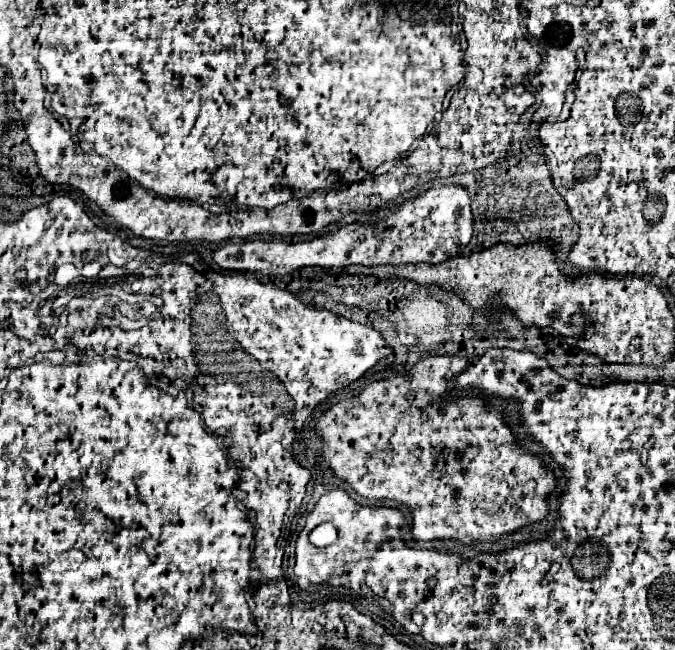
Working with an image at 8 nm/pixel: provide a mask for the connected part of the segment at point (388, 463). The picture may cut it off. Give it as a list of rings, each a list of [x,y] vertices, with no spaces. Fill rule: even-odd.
[[[432,355],[432,357],[426,357],[426,359],[420,359],[418,363],[414,363],[414,367],[406,373],[406,375],[391,375],[381,379],[381,365],[389,365],[389,360],[382,360],[373,368],[368,370],[364,377],[366,378],[365,387],[369,384],[370,387],[363,388],[364,391],[357,395],[354,395],[352,399],[346,399],[346,401],[338,401],[334,403],[320,419],[318,419],[318,425],[316,425],[316,433],[320,435],[322,439],[322,457],[326,461],[326,465],[334,471],[334,475],[342,481],[346,481],[358,495],[366,497],[366,499],[392,499],[392,501],[398,501],[402,505],[406,505],[412,513],[412,539],[414,541],[432,541],[432,539],[444,539],[444,541],[450,541],[450,539],[456,539],[464,545],[470,545],[472,541],[496,541],[504,535],[510,535],[510,533],[516,533],[516,531],[522,531],[524,527],[532,525],[532,523],[540,523],[544,521],[544,517],[550,513],[548,509],[548,495],[556,489],[558,485],[558,479],[556,475],[552,473],[552,469],[536,455],[532,455],[530,451],[522,449],[516,445],[516,433],[510,431],[504,415],[500,409],[490,409],[486,407],[486,401],[482,397],[458,397],[458,399],[448,399],[446,397],[450,395],[450,385],[452,381],[456,379],[456,375],[460,375],[460,372],[466,369],[468,365],[468,359],[466,357],[446,357],[446,355]],[[446,447],[450,451],[450,457],[446,457],[446,467],[444,471],[434,477],[432,471],[437,465],[437,455]]]

